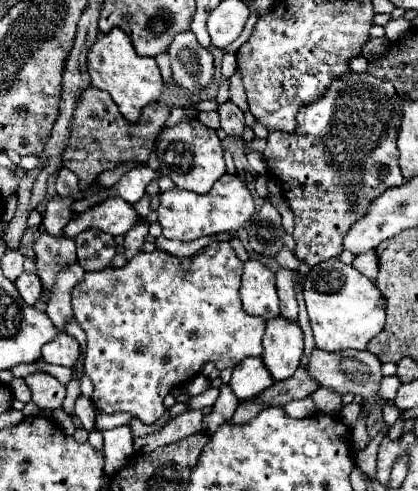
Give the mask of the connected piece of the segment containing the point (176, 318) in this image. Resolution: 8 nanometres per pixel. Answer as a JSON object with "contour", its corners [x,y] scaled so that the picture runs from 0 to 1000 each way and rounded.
{"contour":[[[505,493],[486,517],[471,517],[462,525],[423,525],[414,517],[400,517],[390,509],[371,509],[371,513],[333,513],[328,521],[318,521],[294,546],[251,546],[237,554],[208,554],[203,566],[175,587],[170,603],[175,603],[175,648],[184,652],[184,660],[203,672],[208,680],[208,725],[203,725],[203,762],[218,770],[227,798],[222,798],[222,827],[237,839],[309,839],[323,851],[333,851],[342,864],[366,864],[376,859],[390,839],[395,839],[395,807],[409,798],[409,790],[419,786],[438,786],[447,782],[462,766],[471,766],[486,749],[490,737],[510,737],[524,754],[538,749],[562,749],[577,733],[596,729],[596,725],[624,725],[624,688],[634,680],[634,652],[624,652],[620,644],[596,644],[581,627],[577,627],[577,603],[572,603],[572,587],[577,587],[577,554],[586,546],[586,534],[562,517],[562,509],[553,505],[548,493]]]}

